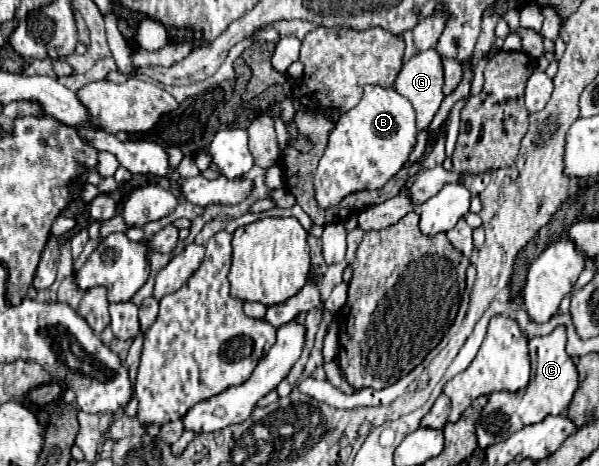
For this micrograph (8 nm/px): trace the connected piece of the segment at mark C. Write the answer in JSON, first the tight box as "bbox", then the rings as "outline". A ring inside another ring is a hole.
{"bbox":[476,325,578,449],"outline":[[[558,325],[550,335],[534,337],[528,341],[531,361],[530,380],[528,387],[518,393],[492,393],[488,403],[484,405],[480,419],[476,421],[476,437],[478,447],[486,449],[488,445],[500,443],[508,439],[518,429],[540,423],[548,415],[560,415],[568,409],[574,391],[578,387],[578,373],[572,359],[564,351],[566,347],[566,329]]]}

